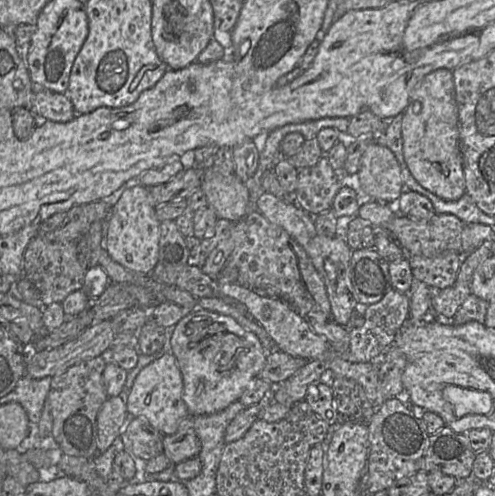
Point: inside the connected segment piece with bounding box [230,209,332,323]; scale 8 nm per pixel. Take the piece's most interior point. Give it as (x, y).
(271, 263)

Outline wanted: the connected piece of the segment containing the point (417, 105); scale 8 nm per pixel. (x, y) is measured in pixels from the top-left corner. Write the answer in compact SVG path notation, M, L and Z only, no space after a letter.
M440 68L427 74L412 91L410 102L402 114L403 155L413 177L421 186L443 200L460 199L466 193L466 184L459 142L458 105L452 70Z

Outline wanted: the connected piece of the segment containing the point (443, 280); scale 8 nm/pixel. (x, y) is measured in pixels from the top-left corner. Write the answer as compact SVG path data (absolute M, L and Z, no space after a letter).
M444 251L435 257L406 256L413 277L433 290L453 286L463 261L463 255L455 251Z

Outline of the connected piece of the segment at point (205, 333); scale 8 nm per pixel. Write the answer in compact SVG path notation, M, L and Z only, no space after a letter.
M202 308L192 310L174 326L170 346L182 374L189 416L213 414L239 400L248 384L259 376L267 357L253 332L230 316Z

